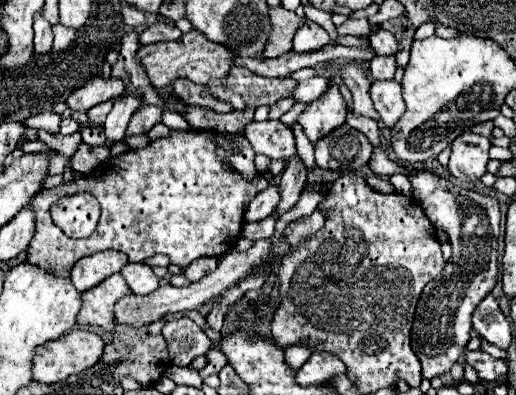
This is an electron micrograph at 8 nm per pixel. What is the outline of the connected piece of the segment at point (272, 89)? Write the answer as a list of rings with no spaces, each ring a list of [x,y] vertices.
[[[232,66],[226,78],[210,80],[206,86],[216,100],[228,102],[232,110],[242,110],[246,106],[272,106],[276,100],[288,98],[296,84],[290,78],[262,78],[244,66]]]

